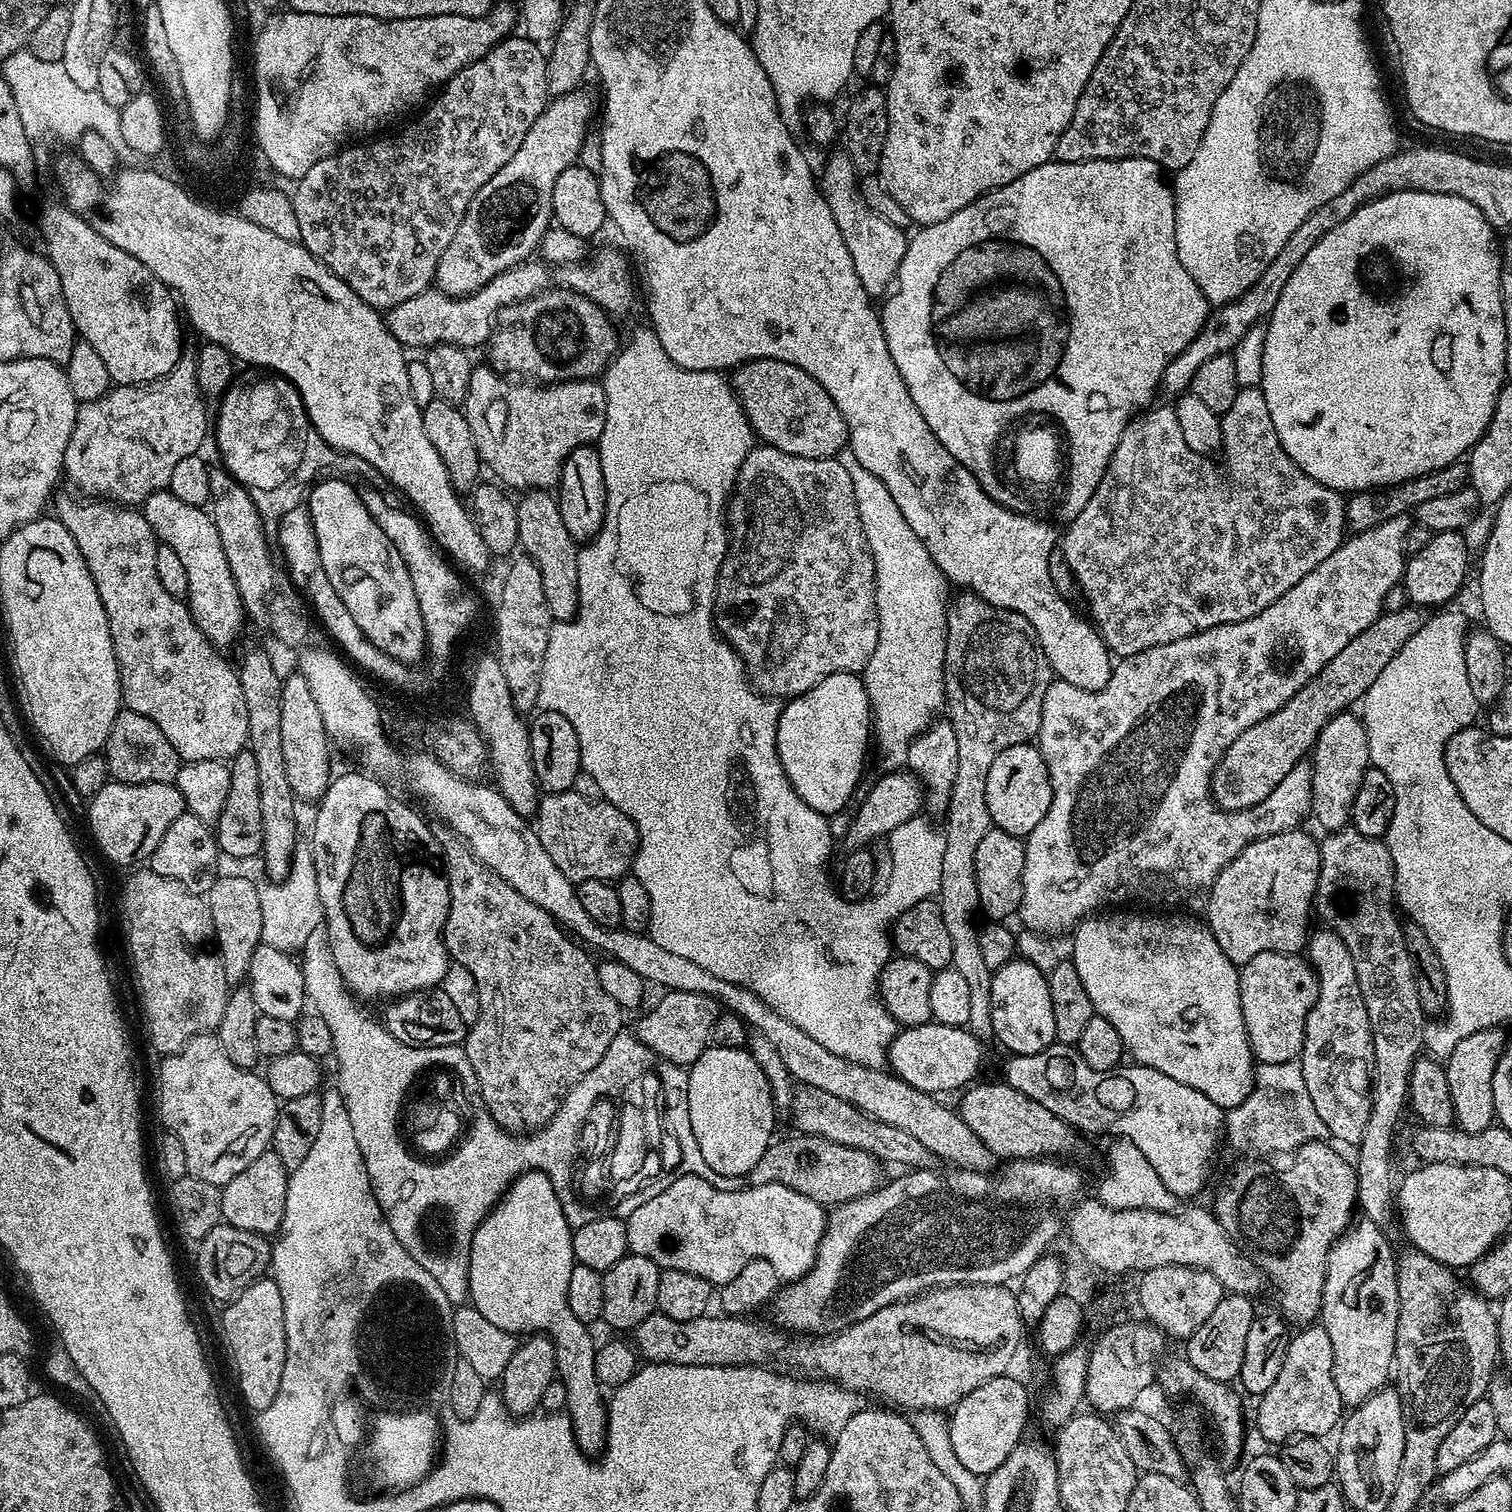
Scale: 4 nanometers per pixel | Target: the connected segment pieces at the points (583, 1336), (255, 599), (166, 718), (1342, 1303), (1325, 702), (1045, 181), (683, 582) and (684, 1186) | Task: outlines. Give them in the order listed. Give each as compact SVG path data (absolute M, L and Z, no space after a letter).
M533 1170L517 1176L508 1191L500 1197L500 1203L476 1227L470 1246L468 1295L471 1307L476 1308L478 1314L486 1318L486 1322L494 1322L494 1326L502 1326L502 1330L513 1334L540 1333L551 1338L556 1347L558 1378L569 1390L574 1390L574 1402L567 1405L566 1415L576 1435L576 1444L585 1456L596 1458L603 1453L604 1445L608 1442L608 1406L600 1379L594 1370L598 1340L592 1337L593 1329L589 1325L570 1314L570 1306L566 1302L566 1289L574 1263L573 1231L558 1202L556 1185L551 1175L548 1177L544 1170Z
M220 466L212 468L210 494L210 515L218 530L218 538L222 538L222 550L226 550L226 562L230 562L230 574L234 574L234 586L238 586L247 619L267 621L269 597L277 587L276 568L272 565L274 553L266 546L258 506L252 501L249 489Z
M60 496L57 500L55 497L54 508L56 504L56 509L54 509L54 515L57 520L62 522L62 526L66 526L66 530L70 530L70 534L74 534L74 542L78 542L78 550L94 578L94 586L98 586L98 598L102 598L102 606L106 610L106 622L110 626L110 638L114 642L114 654L116 655L118 670L120 671L120 695L123 707L150 718L150 722L154 722L158 726L158 730L162 730L162 734L166 734L170 746L174 746L174 750L180 755L181 761L223 760L231 762L239 752L245 751L248 742L246 698L242 698L242 682L240 681L239 671L233 665L231 668L220 657L223 656L221 649L212 644L206 638L206 634L202 634L202 630L194 622L192 612L189 610L187 603L184 600L174 598L174 594L169 594L162 587L162 582L158 578L158 570L154 567L158 541L156 535L152 533L150 522L146 522L143 511L137 510L132 506L109 502L103 498L92 498L87 502L89 504L79 504L72 496Z
M1362 1218L1349 1225L1327 1255L1320 1326L1326 1330L1333 1347L1332 1377L1339 1398L1350 1408L1385 1387L1395 1363L1400 1295L1396 1254L1388 1240L1379 1226Z
M1405 606L1402 610L1384 612L1374 623L1366 626L1362 634L1350 638L1350 642L1346 642L1346 646L1342 646L1342 650L1338 650L1338 654L1334 654L1334 658L1326 662L1326 666L1322 666L1317 676L1302 684L1298 694L1294 694L1294 698L1290 698L1286 706L1262 718L1262 722L1254 722L1250 730L1238 734L1238 738L1234 738L1234 742L1224 752L1219 766L1216 767L1216 773L1212 776L1212 798L1217 806L1226 812L1241 812L1250 806L1258 806L1258 802L1267 798L1274 786L1278 786L1282 778L1286 778L1286 774L1290 774L1290 770L1294 770L1294 766L1311 753L1312 746L1326 722L1330 722L1330 718L1339 712L1349 711L1355 700L1356 703L1363 701L1370 686L1374 686L1375 680L1378 679L1378 674L1382 674L1382 670L1386 670L1386 666L1390 666L1392 659L1400 653L1402 646L1406 646L1406 642L1410 642L1410 638L1414 638L1414 634L1422 630L1425 619L1425 609L1420 606Z
M1131 156L1121 160L1083 160L1082 162L1062 162L1053 158L1047 160L1045 164L1034 166L1034 170L1014 178L1014 182L1010 182L1006 186L985 191L984 195L975 197L966 207L958 210L958 214L950 214L950 218L946 218L937 224L923 225L917 231L920 233L916 237L913 235L909 239L906 254L902 254L902 262L898 266L894 287L891 289L887 299L883 301L883 303L885 302L884 308L879 309L880 325L884 331L886 346L890 346L890 358L894 358L894 366L898 366L898 374L902 374L902 382L906 382L906 390L910 390L910 398L914 398L914 406L918 406L918 411L922 413L922 418L926 418L926 426L930 426L930 430L934 430L934 438L938 438L938 442L942 442L942 446L946 446L946 450L950 450L950 454L954 454L954 458L958 458L958 462L962 462L962 466L966 466L966 470L977 473L982 467L987 467L990 464L990 448L1001 443L1002 434L1000 436L1000 431L1015 416L1024 416L1027 412L1039 414L1042 410L1046 410L1047 412L1056 413L1056 416L1060 416L1056 424L1059 427L1065 427L1071 432L1074 464L1082 466L1084 474L1106 474L1106 466L1114 454L1114 446L1118 446L1118 438L1122 438L1122 430L1126 430L1126 426L1137 413L1147 409L1153 403L1153 401L1151 402L1152 395L1158 392L1161 387L1166 366L1182 350L1186 350L1186 346L1190 346L1190 342L1202 330L1210 311L1208 300L1202 294L1202 290L1198 290L1196 279L1190 274L1186 274L1186 266L1182 266L1182 262L1178 258L1176 235L1174 234L1176 203L1172 197L1169 181L1167 179L1164 181L1163 175L1165 176L1165 173L1160 165L1150 162L1150 158Z
M648 326L634 329L632 337L629 340L627 337L623 341L622 347L613 356L612 363L604 369L602 383L604 385L604 393L606 394L606 426L600 435L598 447L600 450L600 461L602 462L602 478L606 478L606 518L602 522L602 530L598 530L596 537L593 540L587 541L578 551L578 606L580 608L571 620L556 622L552 625L550 642L546 642L546 654L544 655L542 678L540 679L540 693L536 702L543 711L562 714L562 718L566 718L566 722L570 722L570 726L574 726L574 734L578 734L580 767L582 771L590 774L590 778L594 778L594 782L598 782L598 790L603 799L607 800L609 804L613 804L618 810L622 810L622 814L629 816L636 824L636 829L640 835L640 845L636 848L636 856L632 860L630 872L631 875L638 878L638 882L642 882L642 886L646 886L646 894L650 894L652 917L648 923L647 935L651 936L652 940L658 942L658 946L662 946L665 950L670 950L673 954L678 954L681 958L690 958L690 962L698 962L698 966L706 966L706 970L710 970L710 974L714 974L726 982L734 982L744 988L749 988L758 998L762 998L762 1002L766 1002L766 1006L770 1006L782 1018L786 1018L786 1022L794 1022L794 1026L798 1026L798 1030L806 1030L806 1034L810 1034L810 1038L814 1038L814 1042L819 1042L822 1046L826 1046L826 1050L830 1050L830 1054L838 1054L850 1062L861 1064L867 1068L883 1069L888 1059L888 1046L891 1044L893 1038L896 1037L898 1031L895 1018L884 1009L884 1004L880 1001L880 972L890 959L890 928L876 928L876 936L868 936L868 940L864 940L864 936L856 936L856 932L860 932L860 928L840 928L840 924L836 924L836 920L832 920L832 916L848 916L849 901L843 895L837 894L834 888L834 893L832 893L830 885L816 884L823 878L824 867L827 866L828 859L832 856L834 839L828 825L829 817L823 816L822 813L810 806L806 806L806 802L802 802L802 798L798 798L794 786L790 786L790 778L786 778L786 770L782 770L782 762L778 758L778 746L776 745L781 705L775 699L760 695L752 687L752 682L744 670L744 663L740 661L740 655L716 631L714 623L716 579L720 573L722 562L728 556L728 549L730 547L730 533L726 523L728 498L736 486L738 470L742 466L746 454L750 454L754 447L754 433L752 427L748 424L747 416L744 414L744 405L740 403L735 392L733 392L731 383L725 377L723 380L722 377L723 375L720 372L691 372L682 366L678 366L669 358L666 350L662 350L655 332Z
M691 1174L675 1180L666 1190L641 1199L635 1212L626 1218L626 1238L631 1255L650 1258L659 1268L682 1270L686 1274L698 1274L714 1286L730 1282L742 1266L751 1260L765 1260L778 1270L781 1281L800 1280L814 1266L818 1246L826 1227L825 1205L806 1198L785 1184L754 1184L743 1186L737 1192L719 1188L707 1176Z

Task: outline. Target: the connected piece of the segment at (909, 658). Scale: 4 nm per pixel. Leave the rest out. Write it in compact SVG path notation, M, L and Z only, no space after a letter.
M851 450L841 452L838 459L846 466L846 474L850 474L854 502L874 558L878 646L874 646L874 654L866 662L862 679L872 706L875 747L880 747L883 767L896 770L907 761L912 741L937 719L936 711L946 704L944 659L950 585L934 558L930 558L930 550L902 518L902 510L890 498L882 478L874 478Z

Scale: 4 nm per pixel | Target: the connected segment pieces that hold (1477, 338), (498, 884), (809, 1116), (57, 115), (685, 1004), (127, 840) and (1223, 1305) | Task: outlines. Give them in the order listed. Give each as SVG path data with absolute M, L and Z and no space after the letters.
M1391 192L1354 210L1346 222L1338 222L1338 226L1298 262L1298 270L1294 270L1290 282L1282 286L1282 294L1278 294L1278 302L1266 320L1268 329L1264 332L1264 345L1259 349L1262 378L1258 387L1266 398L1270 422L1274 422L1274 434L1278 434L1282 450L1286 450L1310 478L1341 494L1388 488L1457 463L1479 442L1495 413L1499 392L1506 384L1506 326L1504 299L1500 293L1502 252L1495 235L1482 210L1466 202L1466 198L1429 192Z
M445 839L442 844L442 871L448 878L448 893L450 894L450 906L444 927L444 949L448 951L449 957L455 963L466 966L466 970L470 970L470 974L474 974L474 982L478 982L478 1002L480 1003L478 1022L469 1027L468 1038L464 1041L462 1050L468 1059L471 1075L476 1075L473 1076L474 1082L480 1088L480 1096L483 1098L485 1109L492 1120L505 1133L524 1134L547 1124L566 1098L569 1090L582 1077L590 1074L590 1070L594 1070L594 1066L598 1066L598 1062L602 1062L602 1054L606 1054L606 1050L610 1050L610 1042L614 1042L616 1035L622 1031L622 1024L620 1024L622 1009L618 1006L618 1002L614 1002L614 998L610 998L610 994L606 994L606 990L602 990L596 973L597 961L591 960L583 952L585 949L575 939L570 938L569 933L557 924L550 913L534 906L534 902L529 902L527 898L522 898L522 894L518 894L518 890L514 890L514 886L510 886L502 877L494 874L494 870L490 870L485 864L480 863L468 851L468 846L463 840L451 839L448 841Z
M807 1086L797 1087L790 1120L796 1123L795 1131L797 1133L826 1138L842 1146L866 1150L885 1165L905 1164L903 1166L905 1169L919 1170L922 1168L935 1169L938 1164L938 1157L930 1150L926 1150L926 1146L922 1146L922 1142L918 1142L914 1134L906 1134L906 1130L898 1126L890 1126L881 1120L873 1120L871 1116L858 1110L858 1106L842 1098L834 1098L834 1094L826 1094L826 1090Z
M30 51L15 52L2 61L2 74L14 94L14 102L18 102L18 115L22 118L22 126L26 126L26 134L33 142L40 142L43 136L53 136L56 140L68 144L78 142L82 134L89 130L102 134L113 146L121 143L120 139L120 114L106 98L102 98L100 93L90 90L81 90L70 82L70 74L66 74L66 66L63 62L42 62L42 58L34 58Z
M665 991L664 996L634 1027L634 1034L644 1043L649 1053L670 1064L691 1066L710 1046L712 1027L718 1015L717 1001L711 996Z
M109 782L98 790L88 801L88 828L100 847L100 852L112 864L136 864L139 860L147 861L151 857L154 846L162 842L162 834L166 834L170 822L185 812L184 799L176 788L170 784L122 784Z
M1225 1292L1222 1302L1210 1313L1210 1318L1198 1326L1191 1336L1187 1337L1188 1352L1186 1358L1194 1370L1206 1374L1206 1378L1214 1378L1214 1382L1231 1385L1242 1370L1242 1357L1246 1351L1246 1337L1250 1330L1250 1322L1258 1315L1258 1308L1252 1305L1252 1296L1243 1296L1237 1292Z

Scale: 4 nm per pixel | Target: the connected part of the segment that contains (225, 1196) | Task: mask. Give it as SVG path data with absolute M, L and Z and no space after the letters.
M272 1150L258 1154L258 1158L254 1158L254 1162L250 1162L250 1166L246 1166L246 1170L242 1170L242 1174L230 1178L230 1182L220 1188L223 1223L238 1226L238 1230L250 1230L261 1234L279 1233L280 1223L286 1210L289 1175L290 1171L282 1164L278 1154Z

